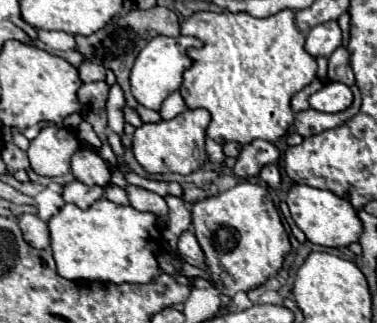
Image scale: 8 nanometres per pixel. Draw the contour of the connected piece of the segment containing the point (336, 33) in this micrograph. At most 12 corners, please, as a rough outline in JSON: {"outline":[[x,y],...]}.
{"outline":[[337,22],[315,26],[305,50],[329,58],[341,46]]}

